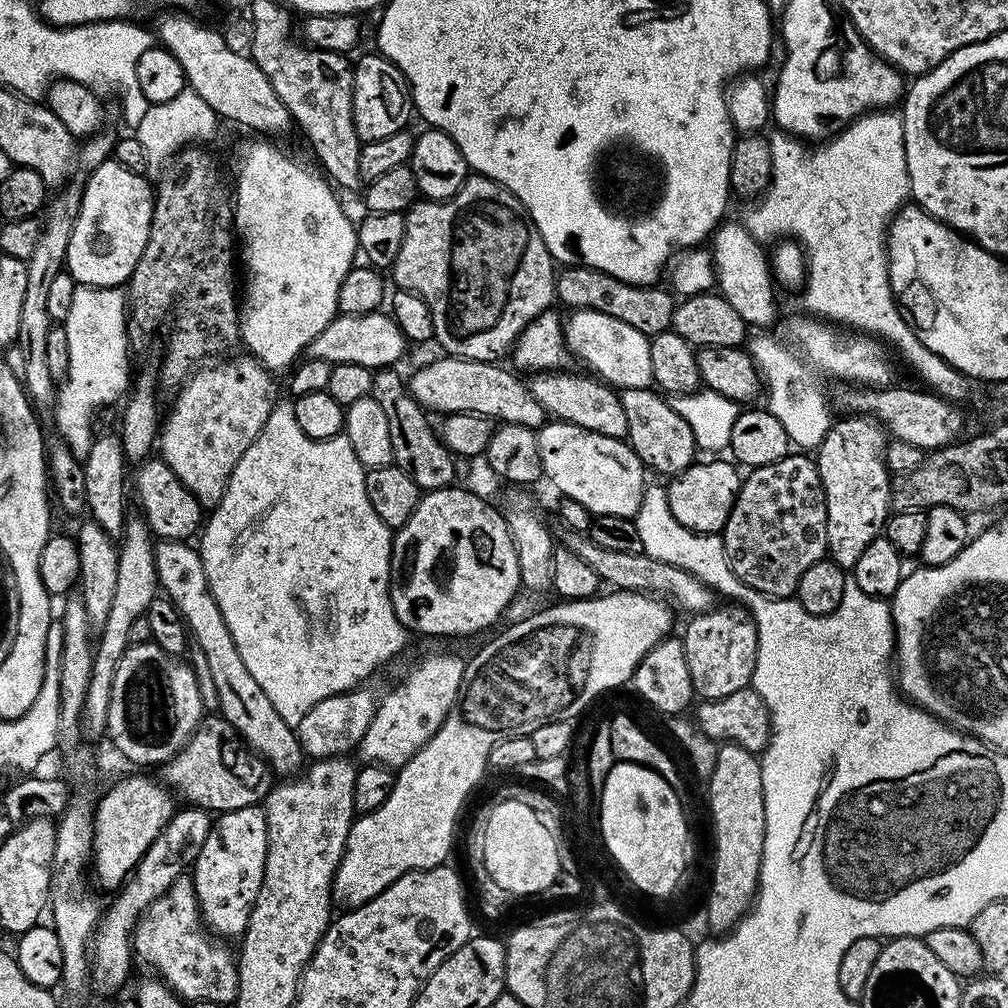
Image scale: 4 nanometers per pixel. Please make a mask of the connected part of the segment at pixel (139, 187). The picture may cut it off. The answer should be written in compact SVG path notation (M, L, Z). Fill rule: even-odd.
M109 158L97 168L91 169L88 185L83 185L80 213L76 216L74 230L70 234L73 246L84 244L83 283L91 288L120 288L132 277L142 250L146 250L146 238L152 221L153 189L149 181L138 174L130 174L126 166Z

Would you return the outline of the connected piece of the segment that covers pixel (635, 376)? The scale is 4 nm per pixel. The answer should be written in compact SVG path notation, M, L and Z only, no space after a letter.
M594 310L573 311L564 325L564 341L568 350L577 361L585 364L605 384L611 384L617 390L626 388L652 388L652 371L650 370L650 339L642 335L634 326L626 326L626 322L618 322L618 318L610 318L610 314L598 314Z

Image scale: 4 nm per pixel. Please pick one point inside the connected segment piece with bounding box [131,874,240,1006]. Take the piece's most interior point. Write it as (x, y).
(170, 937)

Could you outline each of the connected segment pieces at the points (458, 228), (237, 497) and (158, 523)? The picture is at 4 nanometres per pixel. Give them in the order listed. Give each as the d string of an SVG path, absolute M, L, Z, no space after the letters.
M479 174L469 175L464 185L449 200L421 199L408 209L404 221L406 222L406 238L402 238L402 250L398 250L398 258L394 258L390 269L393 285L405 288L418 294L430 306L430 318L434 318L434 340L444 347L443 351L450 356L461 356L464 360L499 361L499 356L507 357L511 353L512 345L517 338L538 318L538 314L549 311L556 300L557 265L554 263L546 242L542 242L542 234L534 226L530 214L524 209L524 204L510 190L503 188L498 182Z
M286 398L277 399L276 404L270 410L270 418L266 418L266 426L262 426L262 430L258 434L258 438L254 438L254 442L250 442L250 450L246 450L246 454L242 454L242 458L238 458L238 466L234 466L234 474L230 474L230 482L226 494L222 494L222 502L218 502L216 508L211 509L210 515L207 517L206 523L203 525L202 531L199 533L198 551L202 558L202 566L206 570L206 578L210 590L214 594L214 602L218 602L218 610L222 610L222 618L226 618L226 626L230 626L230 634L234 637L234 643L238 646L238 654L242 654L242 662L246 662L246 670L250 670L250 674L254 674L258 686L262 686L266 698L270 698L274 710L278 710L278 714L282 714L282 718L286 718L286 722L293 726L300 724L302 718L306 718L306 710L310 710L310 706L318 706L318 702L322 702L322 698L330 698L334 694L342 694L349 692L352 688L361 687L365 683L367 676L372 676L391 656L396 656L404 648L404 643L410 639L409 633L402 626L402 622L394 614L394 606L392 599L388 593L388 579L390 578L390 570L392 569L392 537L393 529L386 526L386 522L382 522L382 518L378 518L378 514L374 514L374 506L370 506L370 497L366 495L366 478L364 477L366 469L362 466L362 462L358 462L358 454L354 454L354 446L350 446L348 437L341 434L334 438L326 438L325 440L311 440L306 434L302 434L302 426L298 426L298 422L294 418L294 406L292 400Z
M149 458L135 465L134 475L130 480L134 489L134 500L140 503L142 518L148 524L153 537L160 540L191 541L201 531L206 520L205 509L201 508L198 498L159 458Z

